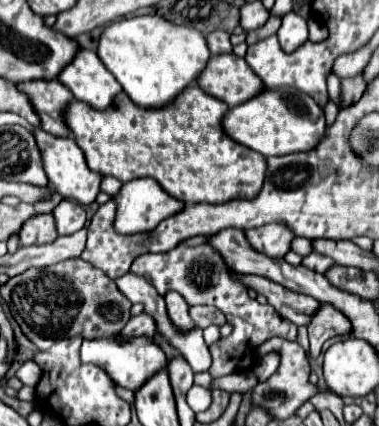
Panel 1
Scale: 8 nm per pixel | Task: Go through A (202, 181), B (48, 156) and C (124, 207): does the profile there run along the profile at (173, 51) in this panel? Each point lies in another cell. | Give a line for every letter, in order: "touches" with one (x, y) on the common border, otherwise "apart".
A: touches (152, 107)
B: apart
C: apart

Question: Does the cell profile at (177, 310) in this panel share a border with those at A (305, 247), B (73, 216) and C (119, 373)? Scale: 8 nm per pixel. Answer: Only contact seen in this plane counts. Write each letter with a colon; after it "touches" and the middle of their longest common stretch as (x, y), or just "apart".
A: apart
B: apart
C: apart

